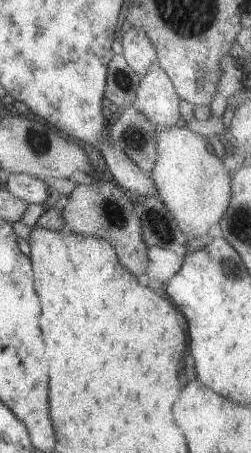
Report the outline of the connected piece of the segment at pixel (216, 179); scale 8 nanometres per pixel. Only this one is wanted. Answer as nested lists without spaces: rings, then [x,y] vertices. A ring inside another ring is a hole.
[[[177,125],[169,128],[161,128],[157,134],[157,161],[150,175],[156,185],[158,198],[171,210],[180,230],[191,238],[206,237],[212,224],[220,223],[225,215],[231,197],[231,178],[228,174],[228,162],[218,160],[206,149],[208,142],[205,136],[191,131],[188,126],[178,128]]]

